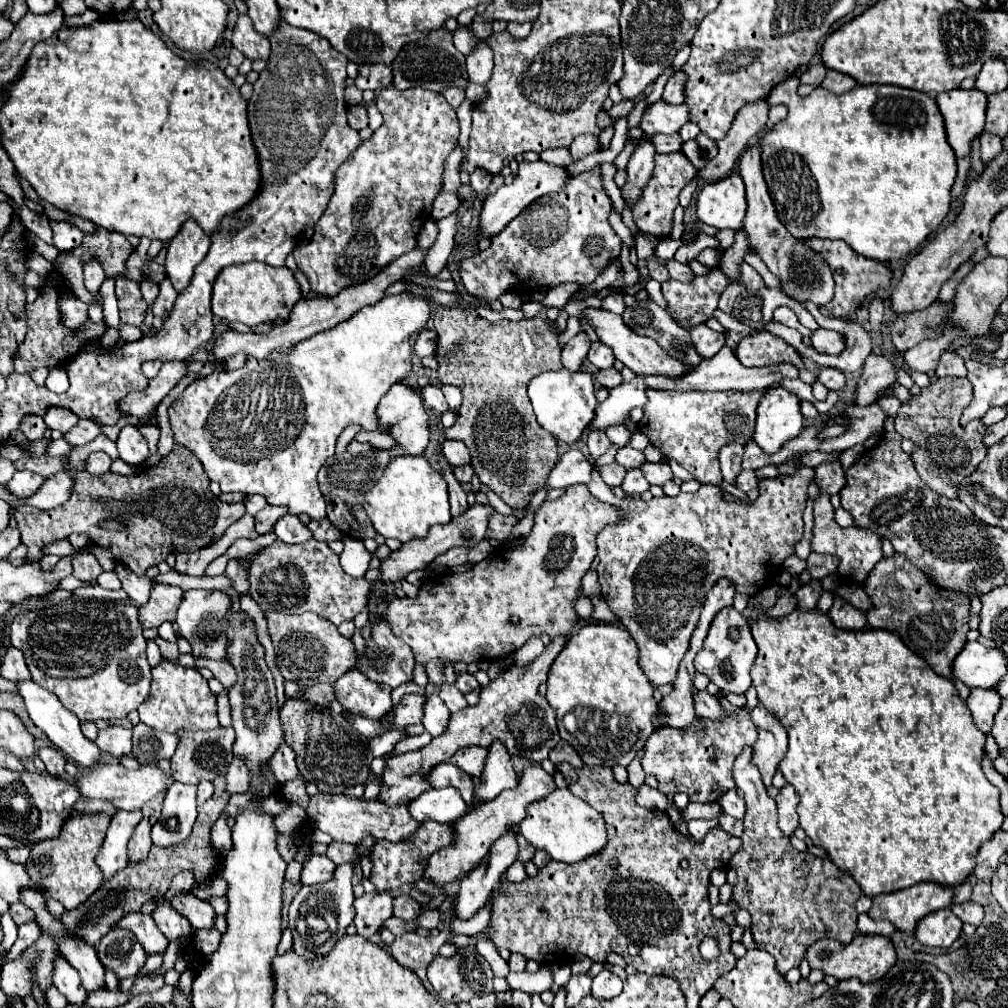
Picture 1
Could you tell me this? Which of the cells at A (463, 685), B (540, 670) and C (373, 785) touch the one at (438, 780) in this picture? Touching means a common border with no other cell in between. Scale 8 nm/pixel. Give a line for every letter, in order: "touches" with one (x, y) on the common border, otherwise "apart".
A: apart
B: touches (430, 770)
C: apart

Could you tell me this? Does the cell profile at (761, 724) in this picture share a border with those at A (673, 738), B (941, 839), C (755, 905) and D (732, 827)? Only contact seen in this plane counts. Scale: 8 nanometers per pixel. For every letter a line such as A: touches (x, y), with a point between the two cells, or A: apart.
A: touches (751, 720)
B: touches (782, 725)
C: touches (756, 766)
D: apart

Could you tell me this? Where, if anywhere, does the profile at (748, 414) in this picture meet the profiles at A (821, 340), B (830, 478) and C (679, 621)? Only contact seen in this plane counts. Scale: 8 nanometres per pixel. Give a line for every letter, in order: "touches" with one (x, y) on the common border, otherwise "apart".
A: apart
B: apart
C: touches (710, 484)

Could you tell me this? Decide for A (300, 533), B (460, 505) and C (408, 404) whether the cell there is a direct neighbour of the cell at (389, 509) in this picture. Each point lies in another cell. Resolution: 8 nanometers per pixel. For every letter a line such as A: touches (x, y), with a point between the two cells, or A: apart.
A: apart
B: touches (448, 495)
C: touches (407, 455)

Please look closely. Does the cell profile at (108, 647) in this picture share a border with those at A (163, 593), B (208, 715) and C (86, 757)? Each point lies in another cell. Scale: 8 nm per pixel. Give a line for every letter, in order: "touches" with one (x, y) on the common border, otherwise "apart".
A: touches (138, 618)
B: touches (149, 689)
C: touches (57, 698)

